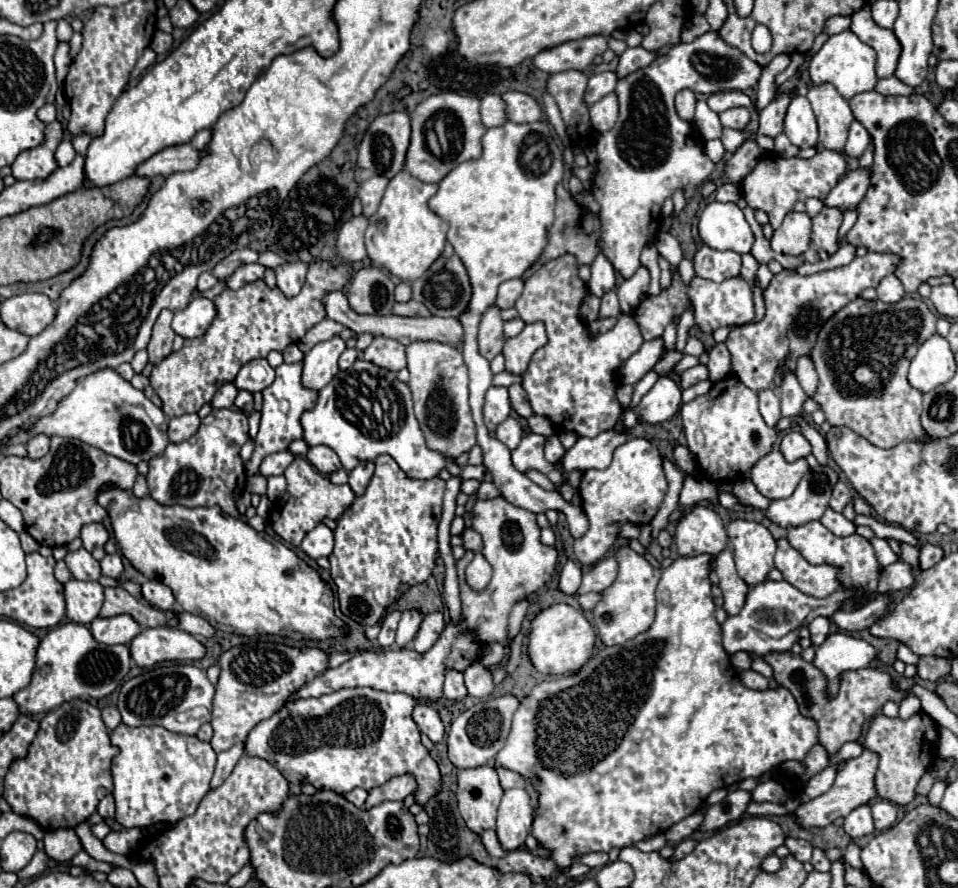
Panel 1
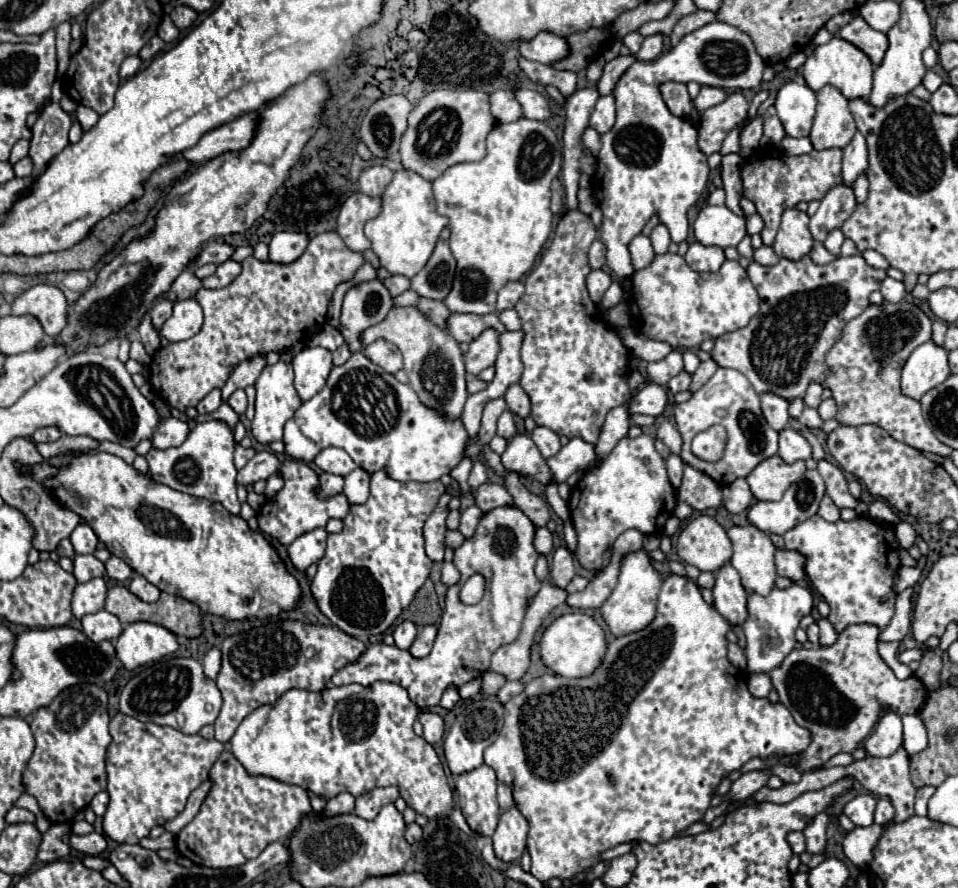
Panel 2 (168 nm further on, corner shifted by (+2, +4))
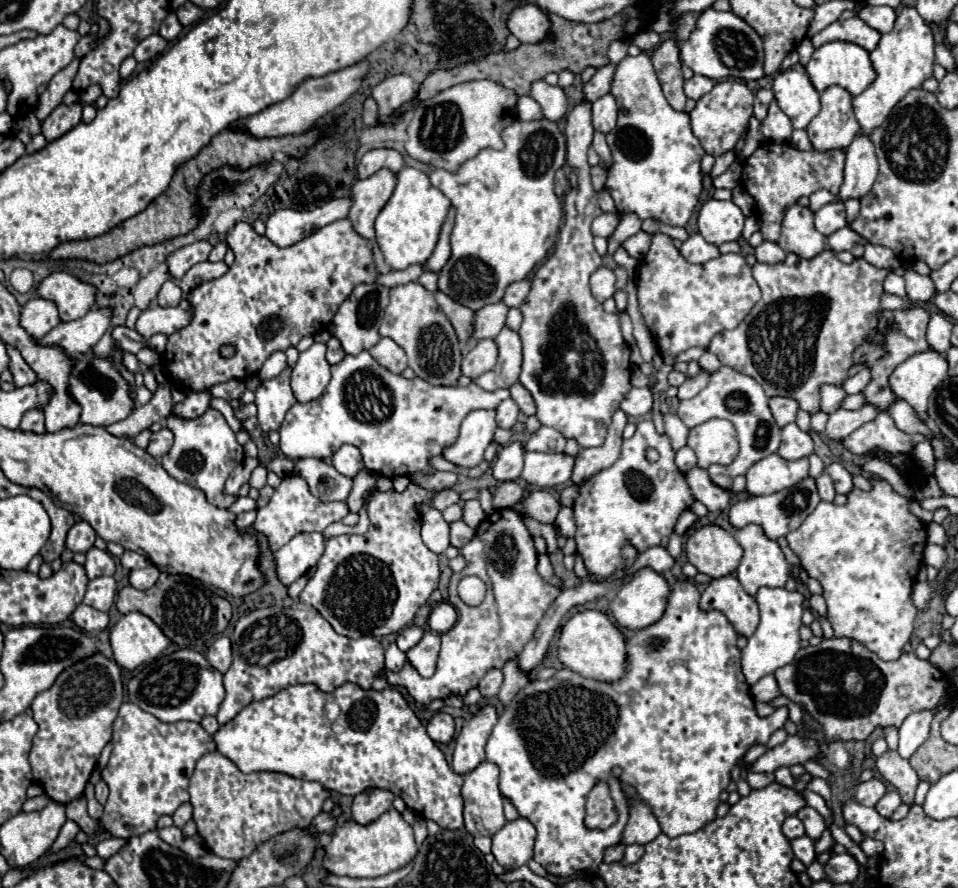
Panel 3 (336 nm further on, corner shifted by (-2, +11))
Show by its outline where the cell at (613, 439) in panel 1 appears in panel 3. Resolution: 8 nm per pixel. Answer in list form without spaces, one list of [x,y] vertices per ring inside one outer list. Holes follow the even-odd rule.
[[[526,452],[522,478],[538,488],[554,488],[570,480],[574,458],[564,454]]]

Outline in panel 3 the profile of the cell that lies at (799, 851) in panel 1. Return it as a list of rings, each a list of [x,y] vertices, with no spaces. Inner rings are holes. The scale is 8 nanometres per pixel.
[[[788,816],[782,824],[782,832],[788,840],[800,838],[800,836],[804,836],[804,824],[798,820],[798,816]]]

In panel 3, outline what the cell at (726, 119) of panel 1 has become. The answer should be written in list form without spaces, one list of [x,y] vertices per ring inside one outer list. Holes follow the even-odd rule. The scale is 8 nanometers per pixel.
[[[738,80],[716,82],[714,88],[696,102],[696,108],[690,112],[690,124],[694,136],[700,140],[706,154],[718,158],[720,154],[730,152],[736,146],[740,136],[744,136],[748,128],[748,120],[752,116],[752,102],[754,94],[748,90],[744,82]]]

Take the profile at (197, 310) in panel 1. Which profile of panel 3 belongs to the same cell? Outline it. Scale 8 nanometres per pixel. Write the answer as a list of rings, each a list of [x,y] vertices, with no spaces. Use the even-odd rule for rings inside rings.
[[[186,300],[180,302],[176,308],[162,308],[158,304],[152,304],[150,308],[142,310],[140,318],[136,320],[136,332],[144,338],[150,338],[158,332],[170,336],[172,332],[184,328],[192,318],[192,308]]]

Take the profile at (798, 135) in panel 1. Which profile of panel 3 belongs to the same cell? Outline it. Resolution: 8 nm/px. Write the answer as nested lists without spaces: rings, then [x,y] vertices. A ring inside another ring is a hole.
[[[792,68],[778,72],[772,90],[780,110],[792,120],[794,128],[806,128],[820,112],[820,94],[810,84],[806,72]]]

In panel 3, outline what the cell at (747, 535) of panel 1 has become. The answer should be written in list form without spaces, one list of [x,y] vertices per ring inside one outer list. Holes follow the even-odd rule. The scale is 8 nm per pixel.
[[[748,524],[734,534],[742,546],[744,556],[736,570],[736,578],[750,596],[756,596],[762,586],[784,586],[788,580],[788,562],[778,542],[766,538],[764,530],[756,524]]]

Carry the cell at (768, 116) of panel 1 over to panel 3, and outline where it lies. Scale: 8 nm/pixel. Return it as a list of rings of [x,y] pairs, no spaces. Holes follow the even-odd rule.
[[[772,100],[770,108],[768,108],[768,116],[766,116],[766,120],[762,122],[762,134],[764,134],[768,140],[776,142],[776,144],[784,144],[784,142],[790,140],[792,130],[794,130],[794,128],[792,128],[790,118],[780,110],[780,106],[776,104],[776,100]]]

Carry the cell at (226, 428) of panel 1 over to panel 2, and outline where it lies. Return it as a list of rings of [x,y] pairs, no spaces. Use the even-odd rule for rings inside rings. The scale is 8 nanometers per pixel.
[[[222,419],[198,421],[188,433],[186,441],[180,447],[148,451],[146,461],[150,465],[150,475],[158,483],[164,483],[176,491],[204,497],[208,501],[218,501],[232,515],[240,513],[240,501],[236,497],[236,469],[232,463],[234,455],[234,429]]]

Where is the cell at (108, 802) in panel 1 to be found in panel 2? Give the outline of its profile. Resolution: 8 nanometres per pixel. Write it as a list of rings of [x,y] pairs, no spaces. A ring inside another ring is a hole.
[[[106,791],[98,793],[98,795],[90,801],[90,809],[92,809],[96,815],[100,815],[100,817],[106,813],[106,807],[108,807],[108,793],[106,793]]]

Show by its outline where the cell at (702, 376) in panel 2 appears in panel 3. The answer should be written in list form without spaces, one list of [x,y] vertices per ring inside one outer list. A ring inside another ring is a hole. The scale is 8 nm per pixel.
[[[700,372],[694,378],[686,378],[686,382],[678,388],[678,400],[688,400],[688,398],[696,396],[708,384],[708,380],[710,380],[710,374],[706,374],[706,372]]]

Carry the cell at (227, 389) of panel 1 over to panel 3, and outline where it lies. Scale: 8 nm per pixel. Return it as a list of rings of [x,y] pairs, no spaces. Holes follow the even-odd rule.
[[[190,392],[182,402],[172,406],[172,414],[178,418],[198,418],[208,410],[208,392]]]

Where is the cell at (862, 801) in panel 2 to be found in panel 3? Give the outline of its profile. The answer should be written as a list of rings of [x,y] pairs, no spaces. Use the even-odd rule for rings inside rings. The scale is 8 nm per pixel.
[[[872,778],[872,780],[868,780],[868,782],[860,782],[860,784],[858,784],[854,798],[856,798],[860,804],[864,804],[864,806],[874,806],[874,804],[886,794],[886,790],[888,790],[888,788],[886,788],[886,784],[884,784],[882,780]]]

